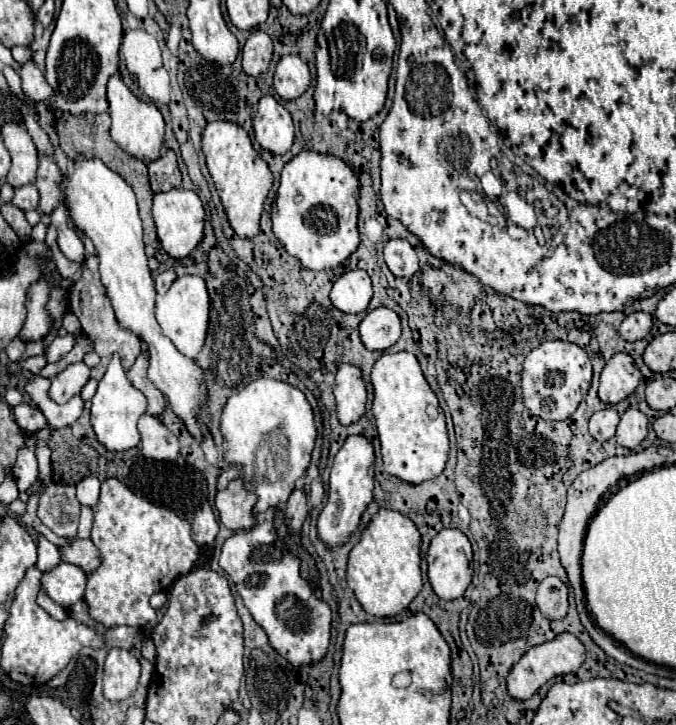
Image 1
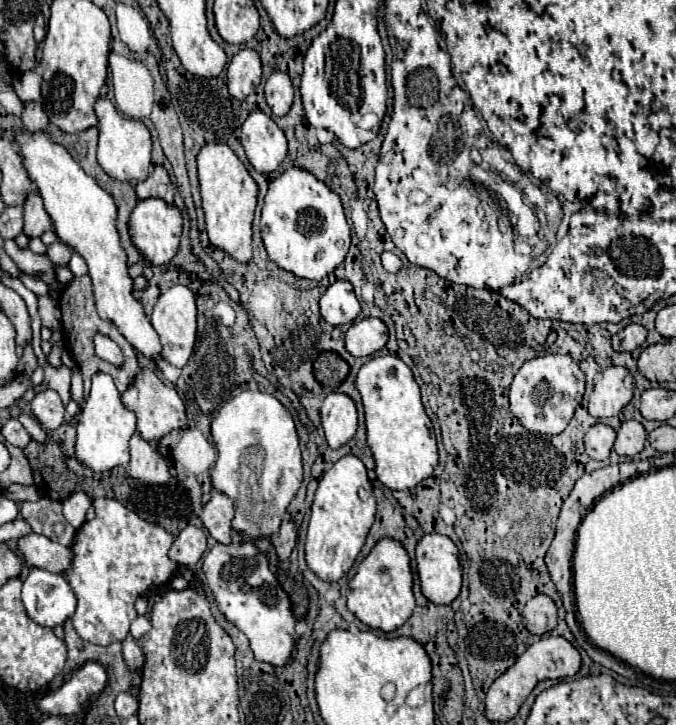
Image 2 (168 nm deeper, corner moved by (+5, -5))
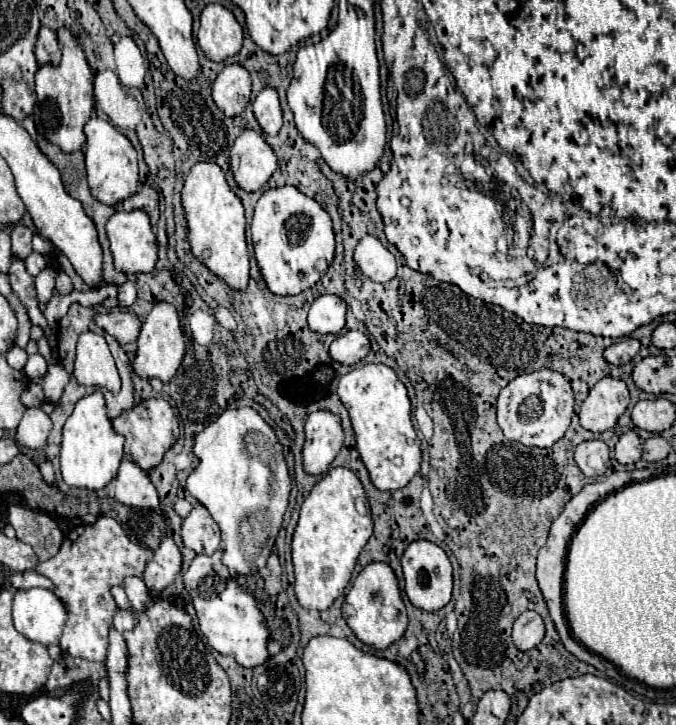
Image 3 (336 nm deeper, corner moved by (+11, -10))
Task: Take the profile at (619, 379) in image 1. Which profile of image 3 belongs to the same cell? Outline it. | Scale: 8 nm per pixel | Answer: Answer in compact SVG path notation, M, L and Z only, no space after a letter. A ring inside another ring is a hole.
M604 377L588 393L580 407L580 425L588 431L602 433L616 425L618 417L630 403L628 387L622 379Z

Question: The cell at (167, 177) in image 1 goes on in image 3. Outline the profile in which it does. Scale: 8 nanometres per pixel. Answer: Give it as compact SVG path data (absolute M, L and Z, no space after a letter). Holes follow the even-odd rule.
M144 183L134 195L130 195L128 199L122 201L122 209L124 211L144 209L150 215L152 225L156 227L156 223L158 223L158 193L156 193L156 189L148 183Z

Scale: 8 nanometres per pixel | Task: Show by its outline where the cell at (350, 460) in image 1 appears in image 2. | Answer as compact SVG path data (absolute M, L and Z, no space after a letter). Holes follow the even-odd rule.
M348 454L342 456L320 480L316 488L316 496L312 502L312 514L308 522L308 534L306 534L306 566L312 570L320 580L324 582L338 582L342 580L354 566L356 556L360 554L366 536L370 532L370 526L374 522L376 514L376 500L370 494L366 502L358 498L358 488L370 488L366 468L364 464Z

